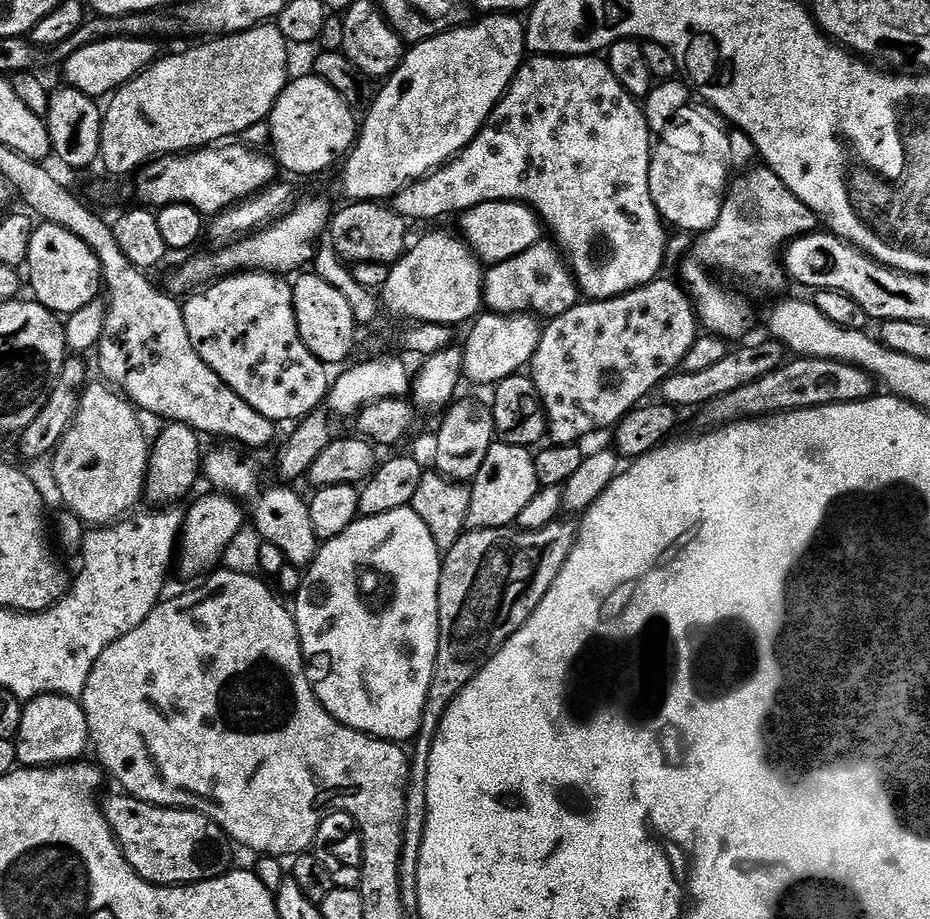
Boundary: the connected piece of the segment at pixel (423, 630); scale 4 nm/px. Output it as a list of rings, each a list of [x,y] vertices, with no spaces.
[[[411,506],[390,510],[390,514],[377,516],[360,516],[338,538],[325,540],[316,552],[314,562],[308,565],[303,573],[304,581],[296,592],[296,629],[300,635],[300,645],[304,651],[304,663],[308,670],[308,681],[316,692],[320,705],[328,711],[339,724],[362,732],[365,736],[373,736],[376,740],[393,742],[411,741],[419,733],[420,723],[424,720],[426,698],[430,694],[430,682],[436,673],[436,655],[440,645],[440,607],[438,606],[438,590],[440,589],[440,566],[442,552],[435,545],[429,527]]]

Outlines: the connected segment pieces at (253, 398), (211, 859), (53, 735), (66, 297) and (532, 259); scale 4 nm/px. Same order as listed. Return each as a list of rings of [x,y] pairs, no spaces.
[[[237,272],[189,295],[182,307],[186,334],[190,334],[194,350],[198,350],[202,362],[206,362],[206,366],[210,366],[210,370],[214,370],[214,374],[218,374],[218,378],[222,378],[222,382],[242,398],[242,402],[271,420],[299,422],[327,401],[330,375],[326,365],[306,350],[298,334],[292,284],[284,280],[287,279],[283,275],[271,272]]]
[[[127,794],[119,795],[103,801],[102,811],[126,862],[148,884],[162,888],[201,884],[229,871],[225,837],[207,816],[178,808],[159,808]]]
[[[40,697],[25,703],[20,714],[20,734],[15,746],[19,763],[28,770],[68,766],[90,748],[88,719],[83,707],[71,697]]]
[[[44,222],[33,227],[26,271],[36,303],[56,313],[57,317],[72,316],[101,299],[104,270],[94,250],[90,250],[78,234],[70,234],[70,230],[57,224]]]
[[[547,243],[535,244],[532,249],[522,253],[518,258],[491,265],[484,272],[484,304],[489,313],[506,317],[531,314],[536,318],[541,318],[540,316],[551,318],[566,314],[566,310],[581,303],[582,293],[576,285],[576,277],[572,275],[563,255],[551,243],[548,243],[549,245]]]

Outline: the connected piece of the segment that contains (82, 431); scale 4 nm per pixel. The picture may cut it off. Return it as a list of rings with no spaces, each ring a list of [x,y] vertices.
[[[103,383],[94,384],[83,393],[75,422],[68,427],[67,434],[56,445],[51,457],[52,476],[56,479],[56,488],[64,499],[63,507],[67,511],[72,512],[85,526],[109,526],[125,519],[131,513],[128,511],[136,503],[141,503],[145,495],[150,440],[144,437],[144,428],[140,425],[141,417],[137,409]]]

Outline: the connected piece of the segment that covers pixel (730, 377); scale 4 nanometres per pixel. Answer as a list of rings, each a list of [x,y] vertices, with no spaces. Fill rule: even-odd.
[[[769,342],[770,344],[760,344],[757,348],[740,348],[729,351],[718,366],[710,366],[710,370],[698,370],[697,372],[681,371],[679,374],[673,374],[660,385],[658,396],[661,396],[665,405],[673,409],[680,408],[700,408],[710,406],[718,398],[738,390],[760,378],[766,378],[771,372],[783,368],[786,363],[786,349],[783,344]]]

